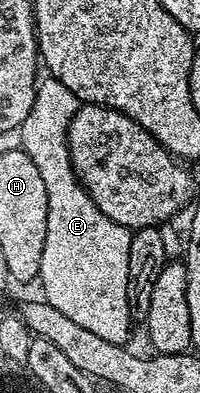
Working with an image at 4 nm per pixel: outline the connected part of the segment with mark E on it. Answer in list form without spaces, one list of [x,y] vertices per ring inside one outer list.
[[[43,75],[36,85],[32,110],[28,110],[28,118],[24,118],[20,129],[20,147],[36,162],[36,170],[44,178],[44,190],[48,190],[48,234],[38,271],[41,295],[60,314],[72,318],[84,330],[92,330],[104,342],[125,345],[132,327],[128,306],[128,250],[132,232],[105,216],[78,183],[70,161],[66,128],[79,106],[76,94],[64,82]]]

